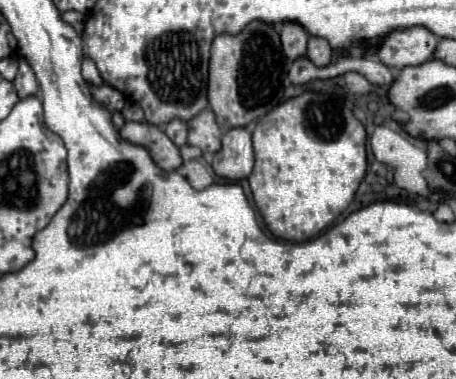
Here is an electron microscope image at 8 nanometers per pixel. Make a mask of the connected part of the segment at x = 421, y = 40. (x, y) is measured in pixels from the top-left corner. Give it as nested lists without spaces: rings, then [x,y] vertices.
[[[408,28],[396,30],[384,38],[384,42],[374,50],[374,54],[392,68],[420,66],[434,58],[438,38],[426,28]]]

